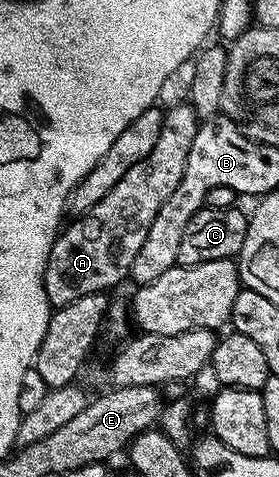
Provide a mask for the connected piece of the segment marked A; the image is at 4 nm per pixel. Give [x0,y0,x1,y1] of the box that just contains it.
[45,102,199,309]

